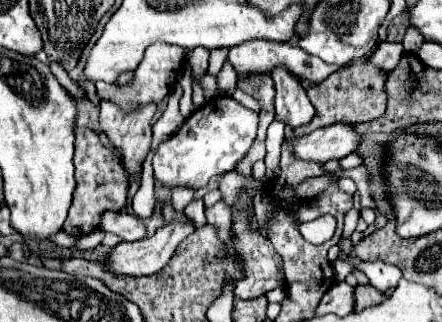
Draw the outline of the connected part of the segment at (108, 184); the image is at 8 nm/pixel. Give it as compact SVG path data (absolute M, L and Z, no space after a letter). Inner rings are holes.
M76 126L74 138L76 138L76 142L74 142L76 190L74 190L74 200L72 200L72 206L68 210L68 218L66 218L66 224L62 226L62 230L72 236L84 236L84 234L96 230L100 212L106 212L106 210L120 212L126 206L130 180L118 160L118 154L112 148L104 146L98 140L98 134L94 130Z

